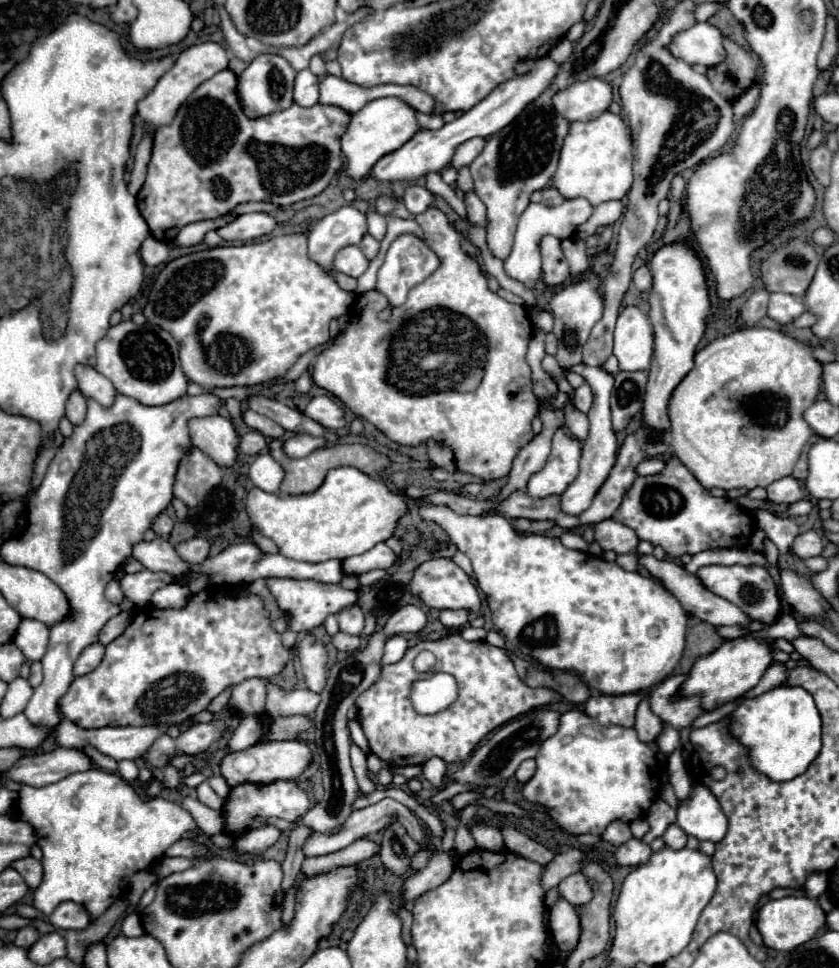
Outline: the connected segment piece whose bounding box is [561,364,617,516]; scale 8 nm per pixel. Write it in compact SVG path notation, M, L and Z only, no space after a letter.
M579 364L573 368L573 372L581 374L593 388L593 406L589 410L589 436L583 444L583 456L581 456L581 468L577 478L569 484L569 488L561 494L561 510L565 514L573 514L579 516L581 512L585 512L593 500L593 496L597 494L597 490L601 488L601 484L607 480L611 468L615 466L617 460L617 440L615 440L615 432L611 428L611 410L609 410L609 396L611 396L611 384L613 384L613 376L607 374L601 368L591 368L585 364Z

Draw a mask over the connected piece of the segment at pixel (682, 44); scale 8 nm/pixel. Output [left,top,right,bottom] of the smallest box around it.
[669,22,723,66]

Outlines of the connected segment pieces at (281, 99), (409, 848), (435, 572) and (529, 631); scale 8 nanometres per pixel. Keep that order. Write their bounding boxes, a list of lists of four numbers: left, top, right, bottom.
[[237,54,295,116],[381,820,419,874],[409,558,481,610],[417,500,687,694]]

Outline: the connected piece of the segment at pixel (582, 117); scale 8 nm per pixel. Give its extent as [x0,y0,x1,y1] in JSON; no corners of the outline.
[553,78,613,122]

